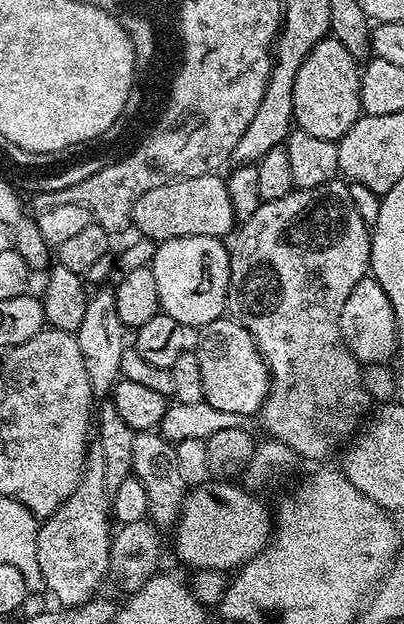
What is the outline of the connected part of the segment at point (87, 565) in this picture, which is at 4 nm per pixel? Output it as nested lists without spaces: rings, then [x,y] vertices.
[[[98,442],[89,443],[88,453],[84,459],[84,473],[78,482],[78,486],[74,490],[74,494],[70,494],[70,498],[66,498],[66,502],[62,502],[62,506],[58,506],[58,510],[54,514],[50,514],[36,529],[36,541],[38,542],[38,566],[42,569],[42,578],[44,579],[45,589],[57,600],[57,605],[64,608],[76,608],[80,604],[86,603],[101,591],[100,583],[106,580],[108,576],[108,563],[110,562],[110,546],[112,545],[112,534],[114,528],[110,523],[110,489],[106,486],[106,462],[102,462],[102,446]]]

